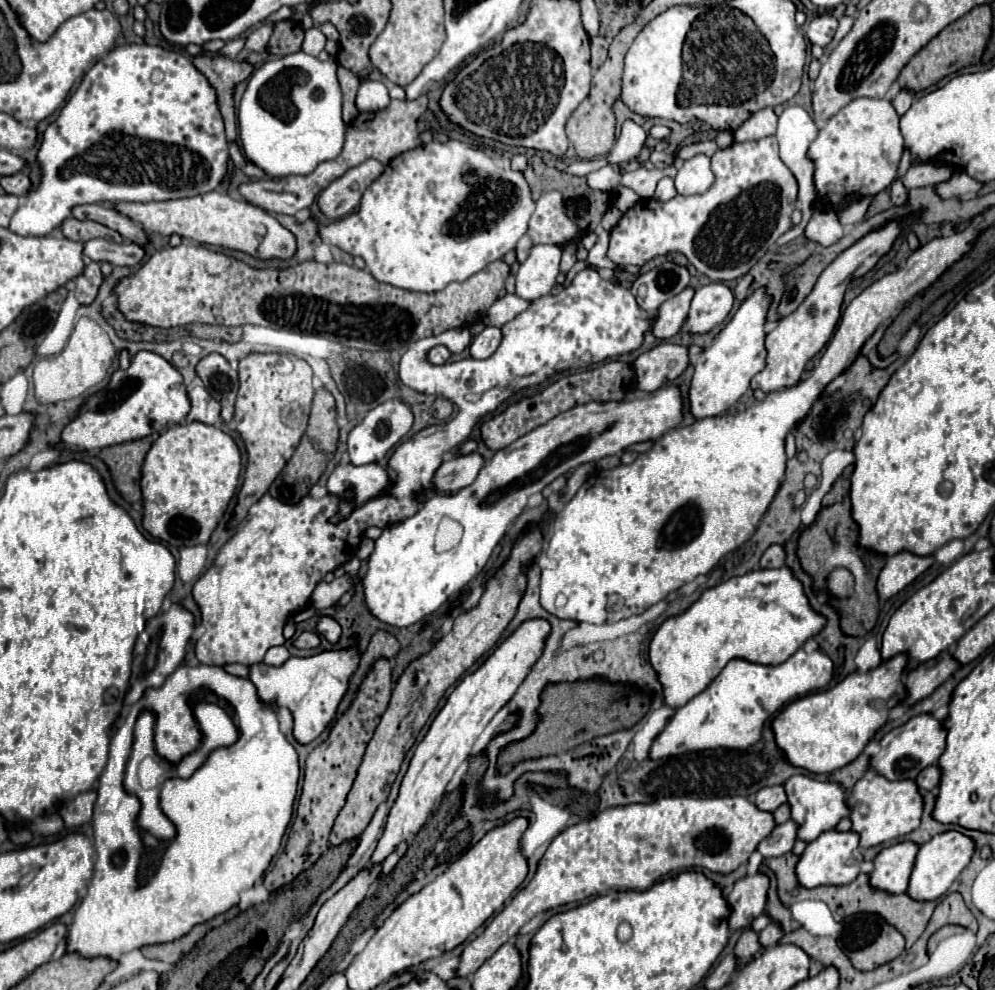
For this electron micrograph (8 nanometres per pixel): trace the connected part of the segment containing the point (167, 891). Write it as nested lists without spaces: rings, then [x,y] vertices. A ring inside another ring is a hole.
[[[181,665],[175,673],[171,673],[171,677],[167,677],[163,687],[147,689],[147,693],[133,707],[127,709],[123,723],[117,727],[109,747],[109,763],[99,777],[99,797],[93,811],[93,843],[97,851],[97,871],[93,873],[85,899],[75,909],[73,923],[69,925],[69,933],[65,937],[67,951],[79,953],[81,957],[107,957],[111,961],[117,961],[123,953],[129,953],[133,949],[177,941],[179,937],[187,935],[195,925],[209,921],[237,905],[239,893],[243,889],[253,887],[253,883],[263,877],[271,859],[281,847],[281,839],[293,815],[297,781],[297,751],[279,731],[275,709],[259,701],[257,691],[249,679],[233,677],[221,667]],[[201,687],[207,687],[209,691],[217,693],[217,697],[233,705],[236,717],[234,721],[239,727],[239,739],[229,747],[213,751],[189,779],[169,779],[163,785],[161,807],[173,821],[177,835],[175,839],[171,839],[169,849],[165,849],[165,855],[161,857],[159,865],[155,869],[149,867],[147,871],[141,869],[143,841],[139,837],[139,827],[135,821],[135,817],[139,817],[139,799],[123,789],[123,771],[133,745],[133,725],[137,721],[137,715],[143,713],[143,709],[151,709],[155,713],[157,755],[165,761],[181,761],[203,741],[201,729],[191,713],[191,701],[195,697],[195,691],[199,691]]]

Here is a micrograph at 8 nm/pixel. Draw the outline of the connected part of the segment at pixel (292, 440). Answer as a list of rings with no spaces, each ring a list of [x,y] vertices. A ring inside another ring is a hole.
[[[277,353],[247,355],[245,359],[239,361],[241,387],[237,393],[233,421],[235,421],[235,431],[239,433],[247,449],[247,467],[245,467],[243,485],[237,495],[237,505],[227,523],[227,527],[231,529],[241,525],[247,517],[249,507],[267,493],[275,477],[291,459],[295,447],[299,445],[301,435],[305,433],[309,407],[313,399],[313,387],[311,387],[313,373],[303,359],[297,359],[295,355],[291,355],[289,359],[293,361],[293,371],[287,375],[281,375],[275,367],[279,361]]]

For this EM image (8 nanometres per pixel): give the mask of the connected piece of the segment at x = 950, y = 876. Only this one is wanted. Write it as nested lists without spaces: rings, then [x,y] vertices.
[[[945,831],[935,835],[931,841],[923,843],[917,853],[907,893],[917,901],[935,901],[943,897],[951,887],[951,883],[957,879],[957,875],[969,865],[973,853],[975,853],[975,841],[959,831]]]

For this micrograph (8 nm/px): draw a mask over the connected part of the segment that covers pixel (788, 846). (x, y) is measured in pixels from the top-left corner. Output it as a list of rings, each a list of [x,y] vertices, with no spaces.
[[[785,821],[781,825],[777,825],[773,829],[773,833],[763,839],[757,847],[757,851],[763,855],[763,857],[779,857],[779,855],[785,855],[789,851],[793,851],[793,845],[797,841],[795,837],[795,821]]]

